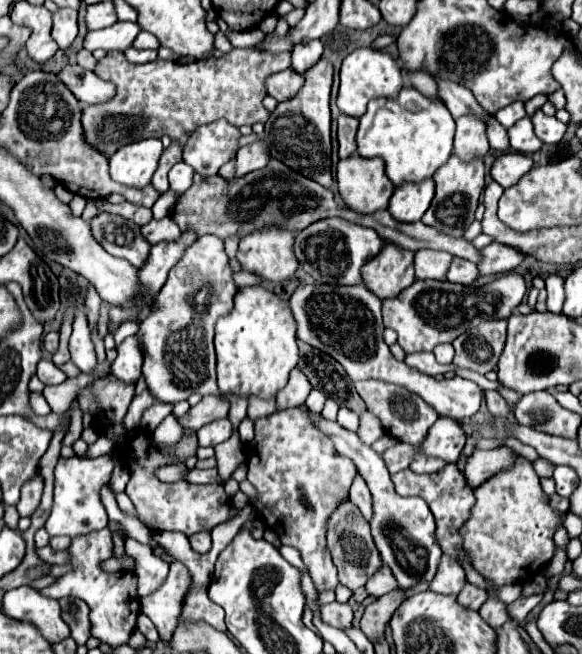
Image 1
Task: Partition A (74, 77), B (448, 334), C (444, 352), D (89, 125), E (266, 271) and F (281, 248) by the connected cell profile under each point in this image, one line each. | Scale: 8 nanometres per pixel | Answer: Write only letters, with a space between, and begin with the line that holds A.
A
B
C
D
E F

